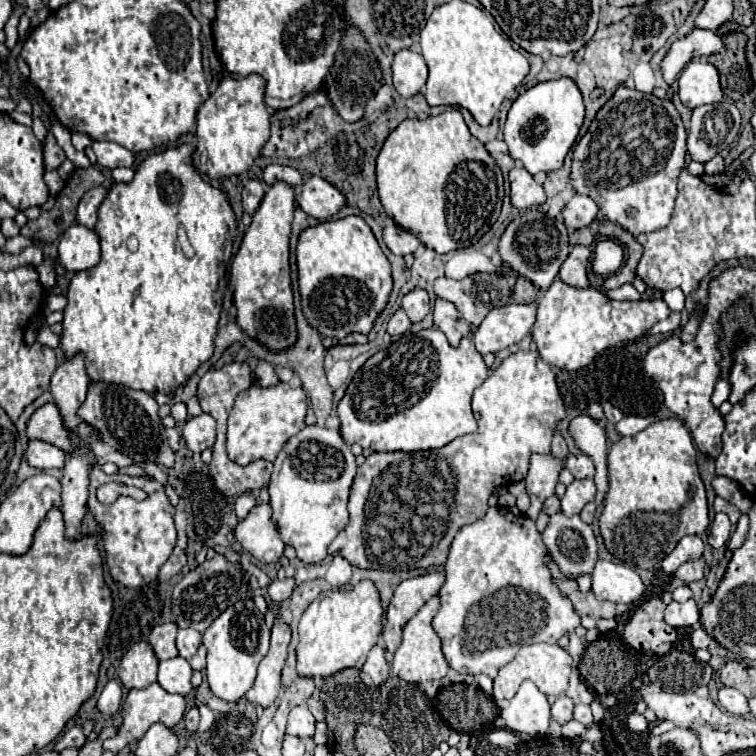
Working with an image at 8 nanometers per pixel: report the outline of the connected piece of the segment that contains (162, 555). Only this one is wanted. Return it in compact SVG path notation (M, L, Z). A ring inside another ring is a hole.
M94 466L94 484L90 484L88 509L96 524L102 530L100 542L104 548L106 568L110 572L110 578L116 584L122 584L130 590L144 588L152 584L158 576L160 566L170 558L174 546L176 546L176 528L174 528L174 506L168 502L164 488L158 480L148 478L132 478L124 474L104 474L98 466ZM108 482L126 482L130 486L138 486L144 492L148 492L148 498L138 502L134 498L120 496L114 504L100 504L96 498L96 490Z

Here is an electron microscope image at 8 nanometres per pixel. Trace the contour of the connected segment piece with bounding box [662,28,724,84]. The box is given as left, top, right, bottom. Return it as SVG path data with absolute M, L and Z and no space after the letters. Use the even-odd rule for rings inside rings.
M692 30L688 36L676 40L662 60L662 74L668 84L674 82L676 74L692 60L692 58L706 58L716 52L724 50L724 40L712 30Z

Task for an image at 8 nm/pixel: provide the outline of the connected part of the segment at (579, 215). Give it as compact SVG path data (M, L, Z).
M574 194L572 200L568 202L568 206L564 208L564 222L578 230L578 228L584 228L588 226L596 216L598 216L600 208L596 206L596 202L584 194Z

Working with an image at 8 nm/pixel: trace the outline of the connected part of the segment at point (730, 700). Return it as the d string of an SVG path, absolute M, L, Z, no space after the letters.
M724 686L720 692L718 692L718 700L720 704L730 712L730 714L736 714L736 716L746 716L750 712L750 706L748 706L748 700L742 692L738 692L736 688L728 688Z

